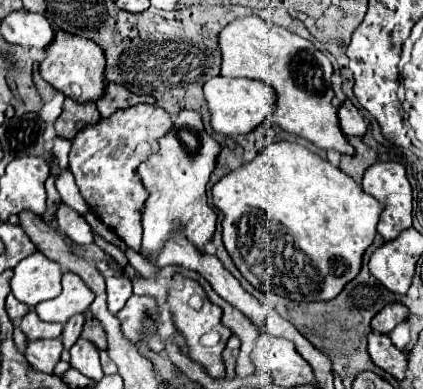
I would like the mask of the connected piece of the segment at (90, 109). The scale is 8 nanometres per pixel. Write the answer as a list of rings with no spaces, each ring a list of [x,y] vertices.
[[[65,98],[63,112],[55,122],[55,132],[57,136],[71,140],[85,124],[95,124],[99,118],[95,104],[75,104],[75,100]]]

